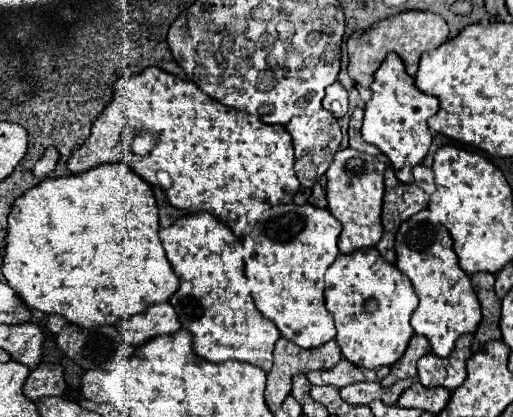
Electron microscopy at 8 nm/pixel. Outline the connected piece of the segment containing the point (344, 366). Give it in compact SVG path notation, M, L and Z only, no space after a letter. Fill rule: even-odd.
M342 358L334 368L330 368L330 370L320 370L320 372L308 372L306 376L308 376L310 384L314 384L314 386L332 384L332 386L336 386L336 388L344 388L344 386L348 386L348 384L362 382L362 380L378 382L378 380L382 380L388 372L390 372L388 366L378 368L378 370L364 370L364 368L358 368L358 366L350 364L346 358Z

